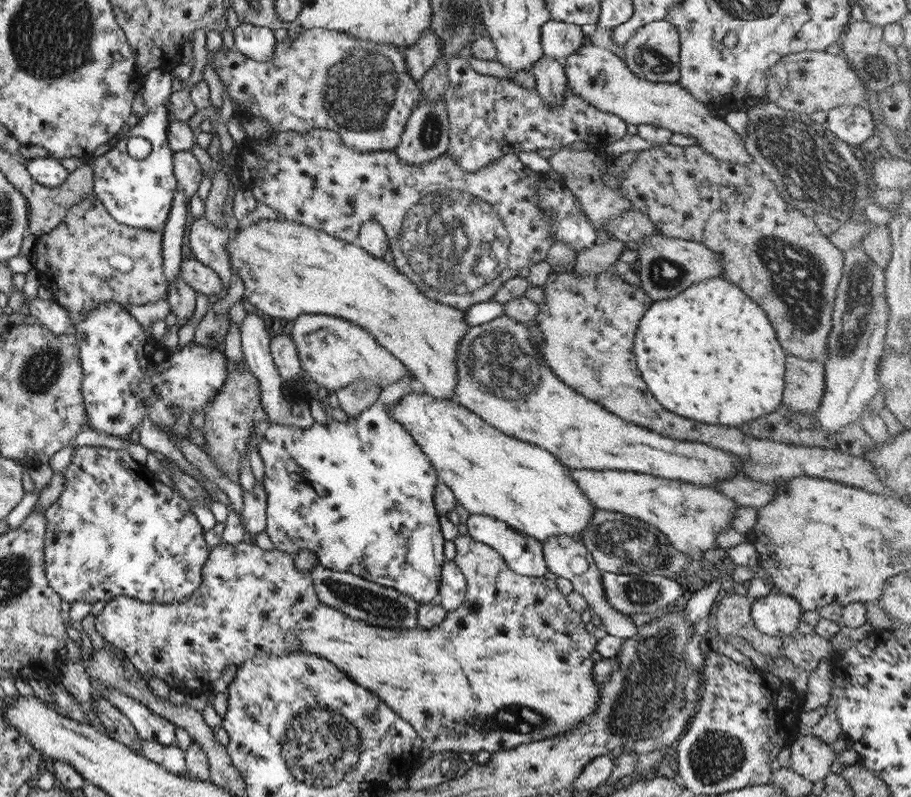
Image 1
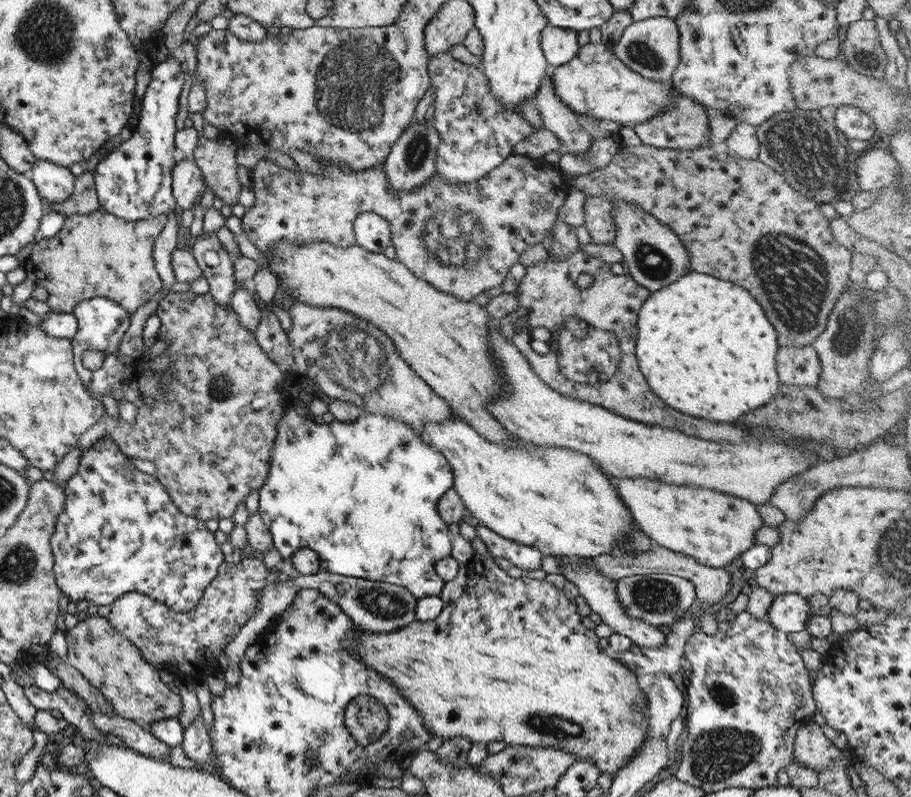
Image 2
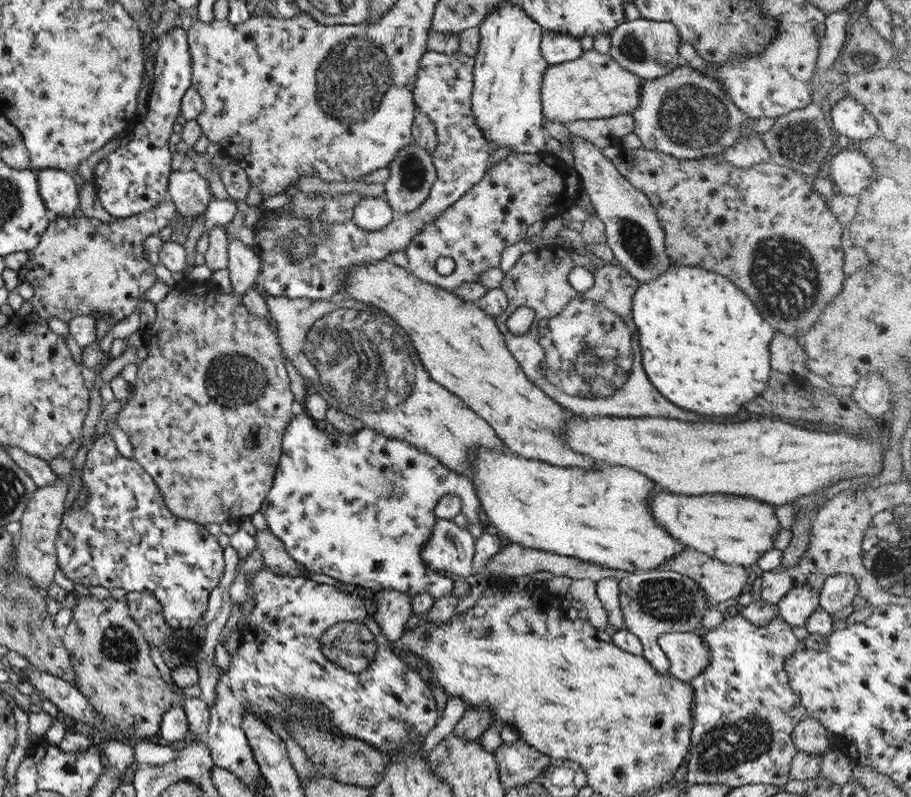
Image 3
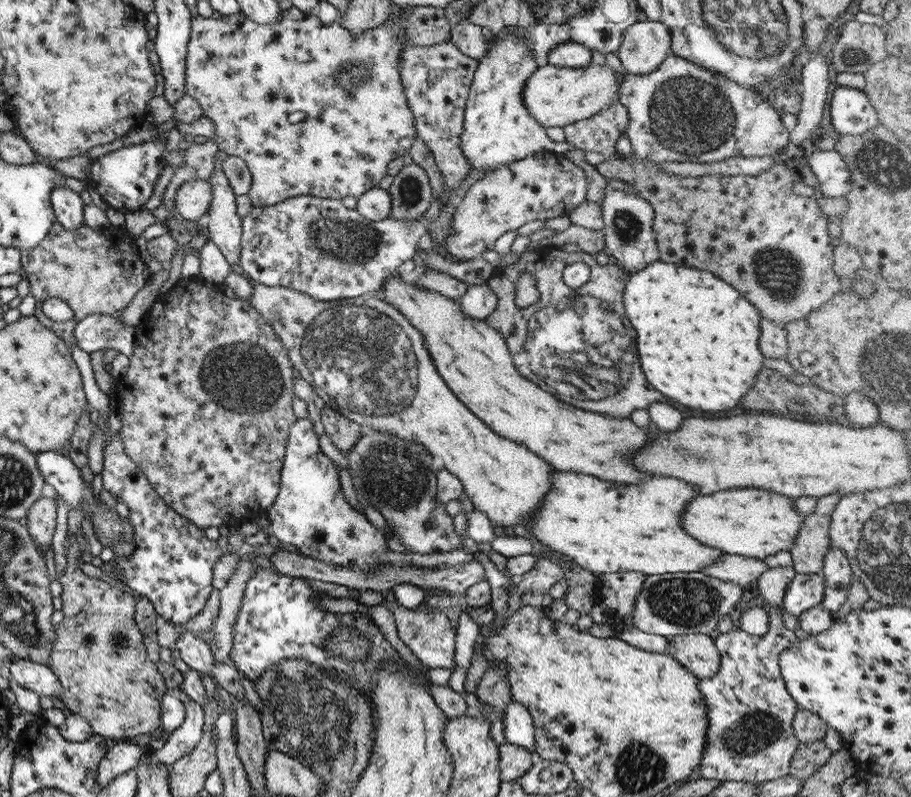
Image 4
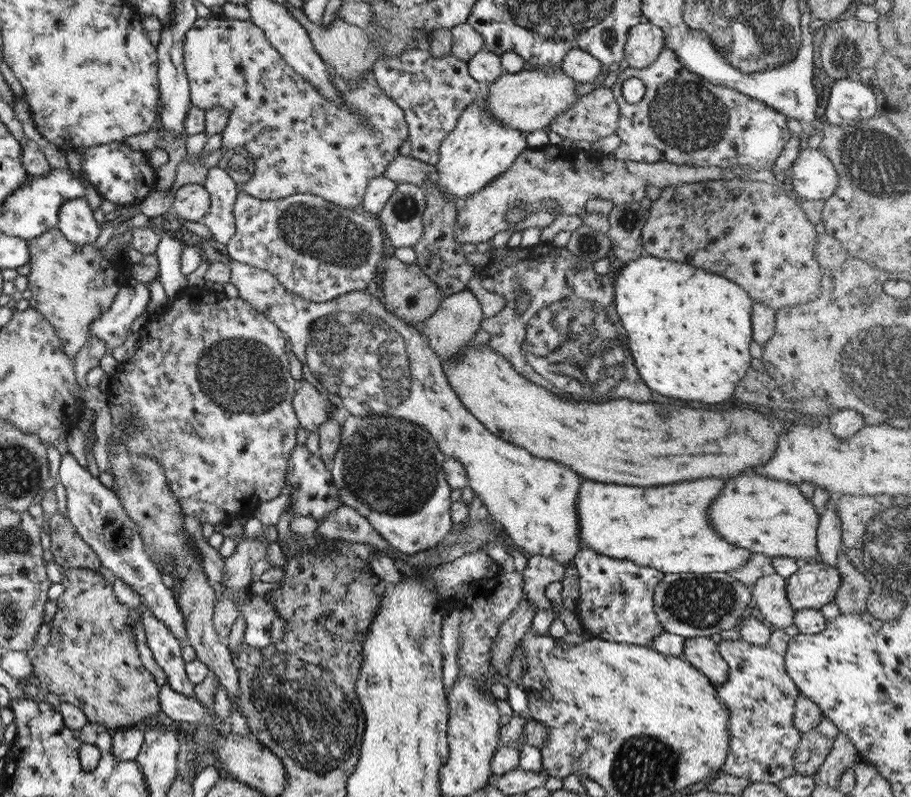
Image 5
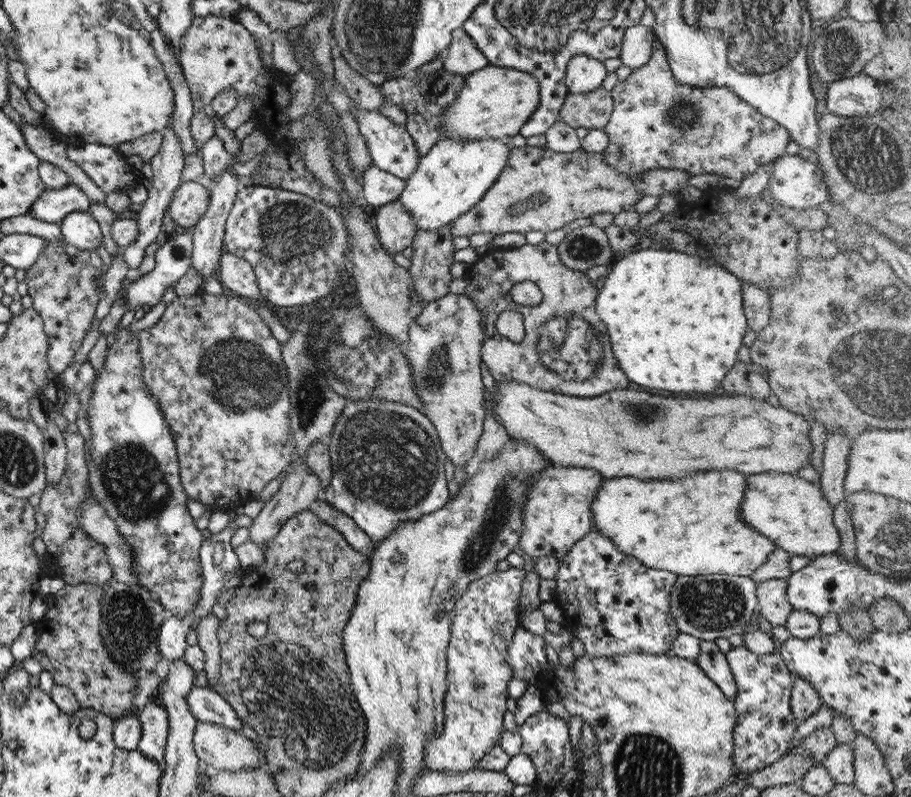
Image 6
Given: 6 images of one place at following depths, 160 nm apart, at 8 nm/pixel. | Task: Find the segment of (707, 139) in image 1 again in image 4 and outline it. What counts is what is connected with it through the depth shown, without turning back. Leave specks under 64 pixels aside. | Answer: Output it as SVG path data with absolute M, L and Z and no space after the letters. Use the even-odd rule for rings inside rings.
M587 64L583 68L563 68L547 65L537 68L523 85L521 104L535 122L546 129L563 127L597 114L617 101L622 76L615 76L607 64Z

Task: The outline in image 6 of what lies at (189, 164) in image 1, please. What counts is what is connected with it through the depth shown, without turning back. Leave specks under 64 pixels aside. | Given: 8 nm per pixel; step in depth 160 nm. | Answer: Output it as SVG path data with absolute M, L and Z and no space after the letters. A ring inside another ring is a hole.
M202 180L181 182L169 202L171 220L178 227L193 228L207 209L208 191Z

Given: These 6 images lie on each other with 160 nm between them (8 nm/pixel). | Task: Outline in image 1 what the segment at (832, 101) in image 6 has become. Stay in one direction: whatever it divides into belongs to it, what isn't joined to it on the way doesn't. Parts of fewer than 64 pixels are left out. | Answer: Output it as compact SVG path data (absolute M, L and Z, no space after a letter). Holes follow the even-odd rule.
M863 106L835 107L826 112L824 126L841 142L861 144L873 135L874 122L869 110Z

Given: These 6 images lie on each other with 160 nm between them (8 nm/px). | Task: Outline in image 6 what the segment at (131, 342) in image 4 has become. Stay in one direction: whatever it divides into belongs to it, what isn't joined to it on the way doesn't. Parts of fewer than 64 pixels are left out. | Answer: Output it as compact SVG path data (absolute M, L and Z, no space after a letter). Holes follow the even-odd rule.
M185 229L183 233L173 237L169 241L166 241L161 245L154 254L155 266L151 272L140 275L139 278L132 280L130 285L126 286L124 293L122 294L122 300L124 300L124 306L127 309L135 308L139 309L140 306L146 304L152 307L157 304L164 293L164 289L168 286L173 286L174 282L183 276L191 266L192 255L192 233L191 229Z

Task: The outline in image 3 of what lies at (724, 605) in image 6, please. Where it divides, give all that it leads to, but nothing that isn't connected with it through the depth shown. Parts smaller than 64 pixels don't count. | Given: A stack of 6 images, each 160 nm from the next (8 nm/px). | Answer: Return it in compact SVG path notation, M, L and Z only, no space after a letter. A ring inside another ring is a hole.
M647 571L637 572L628 575L626 578L618 581L619 589L619 609L624 620L624 628L631 634L634 634L641 643L641 656L650 662L651 668L657 670L657 673L667 673L669 661L656 643L659 635L672 632L691 632L693 628L699 628L701 619L705 612L714 607L705 599L704 593L692 579L681 576L672 571Z

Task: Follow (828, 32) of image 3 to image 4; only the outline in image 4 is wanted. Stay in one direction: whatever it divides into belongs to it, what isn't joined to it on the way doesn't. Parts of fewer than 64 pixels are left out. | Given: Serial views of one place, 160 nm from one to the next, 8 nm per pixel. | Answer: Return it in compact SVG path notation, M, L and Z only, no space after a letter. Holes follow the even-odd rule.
M816 54L801 68L800 96L801 105L796 114L797 124L788 133L788 142L800 144L803 140L814 135L813 130L818 126L825 100L827 100L828 63L823 54Z

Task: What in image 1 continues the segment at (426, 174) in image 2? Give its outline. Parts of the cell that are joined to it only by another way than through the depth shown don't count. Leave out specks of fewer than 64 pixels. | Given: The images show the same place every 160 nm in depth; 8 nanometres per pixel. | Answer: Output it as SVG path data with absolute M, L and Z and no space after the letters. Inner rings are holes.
M421 97L409 116L394 153L402 163L421 164L448 149L448 124L443 99L429 102Z

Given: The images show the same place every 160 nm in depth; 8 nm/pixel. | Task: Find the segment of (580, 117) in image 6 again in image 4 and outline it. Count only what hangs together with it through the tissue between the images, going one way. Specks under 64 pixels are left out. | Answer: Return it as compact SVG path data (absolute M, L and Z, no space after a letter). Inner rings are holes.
M618 101L573 124L563 126L565 141L581 151L599 152L605 161L618 157L617 140L624 136L628 112Z

